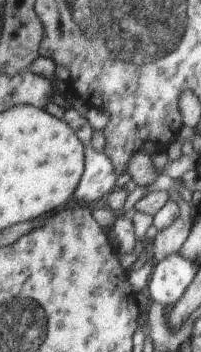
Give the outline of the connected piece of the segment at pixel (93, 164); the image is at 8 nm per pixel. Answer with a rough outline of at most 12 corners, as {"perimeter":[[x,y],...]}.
{"perimeter":[[84,149],[72,197],[91,203],[114,190],[118,174],[104,152]]}

